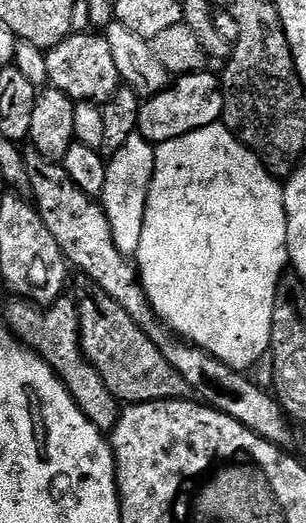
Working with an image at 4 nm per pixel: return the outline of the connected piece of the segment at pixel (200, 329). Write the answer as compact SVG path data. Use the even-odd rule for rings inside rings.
M218 122L207 125L206 128L195 129L185 136L177 137L155 148L157 157L153 167L153 181L149 187L149 197L143 218L143 238L139 238L139 250L135 257L136 267L139 269L141 285L145 287L145 297L153 305L158 317L182 341L202 348L204 352L221 360L228 368L249 370L253 363L269 352L269 339L271 338L271 318L275 310L275 294L282 276L289 264L289 247L287 246L287 210L285 209L285 190L280 179L269 172L264 162L248 148L224 123Z

